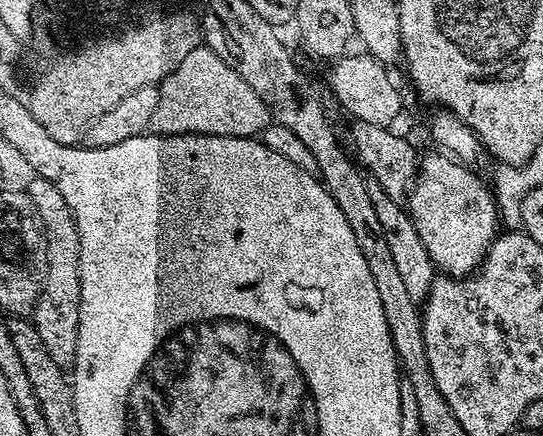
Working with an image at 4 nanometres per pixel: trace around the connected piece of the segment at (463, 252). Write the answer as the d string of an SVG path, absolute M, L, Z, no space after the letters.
M443 152L428 153L419 158L418 172L415 181L412 182L406 194L406 208L414 225L414 231L418 233L418 239L422 241L422 247L430 255L433 265L441 274L450 277L473 276L484 262L484 256L488 254L488 248L498 236L498 201L492 198L488 185L467 165L461 165L455 157Z

